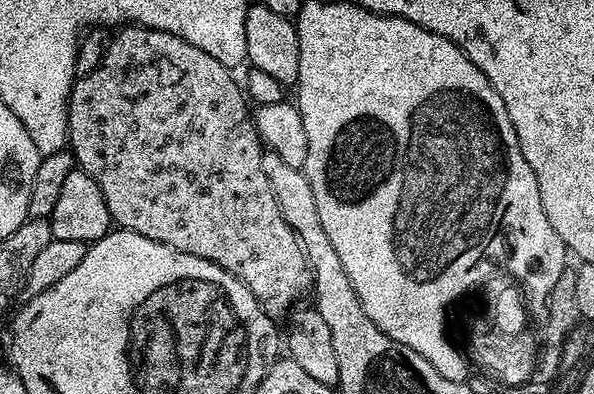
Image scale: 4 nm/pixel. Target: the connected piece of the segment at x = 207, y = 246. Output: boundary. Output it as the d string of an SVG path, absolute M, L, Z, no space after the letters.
M138 25L120 26L110 36L98 67L87 75L78 76L71 87L67 106L69 150L75 157L78 170L89 173L89 177L93 177L97 185L101 185L105 205L109 205L111 221L116 228L132 231L141 237L149 237L149 241L157 241L181 253L189 253L193 257L201 257L205 261L213 261L221 265L221 269L233 273L246 285L249 293L257 297L257 301L267 315L278 317L285 314L286 316L300 302L298 299L311 291L311 266L307 263L298 237L293 233L293 229L289 229L285 217L281 217L277 197L273 197L273 189L261 169L261 144L255 128L252 108L249 106L244 88L240 84L238 87L231 75L234 74L228 67L221 65L217 57L209 57L209 53L197 49L197 45L189 45L189 41L181 41L181 37L173 33Z

